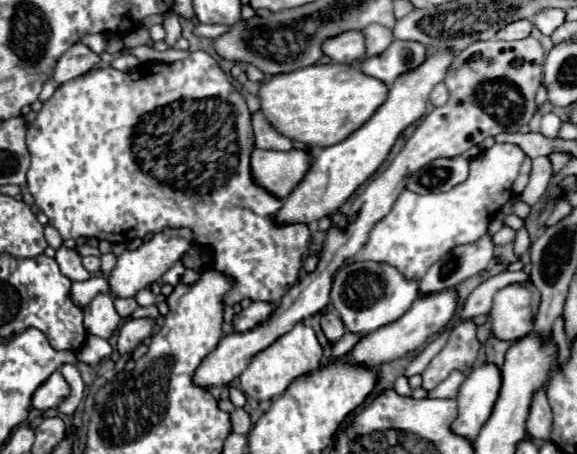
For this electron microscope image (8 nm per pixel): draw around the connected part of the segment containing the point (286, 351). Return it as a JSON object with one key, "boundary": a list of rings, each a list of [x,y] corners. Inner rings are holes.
{"boundary":[[[298,322],[288,334],[280,336],[272,346],[268,346],[266,350],[262,350],[260,354],[256,354],[252,358],[248,368],[240,374],[240,388],[246,396],[250,396],[258,402],[274,400],[288,388],[288,384],[294,378],[314,370],[320,364],[320,360],[322,360],[322,346],[318,344],[314,330],[310,326],[304,326],[302,322]]]}

